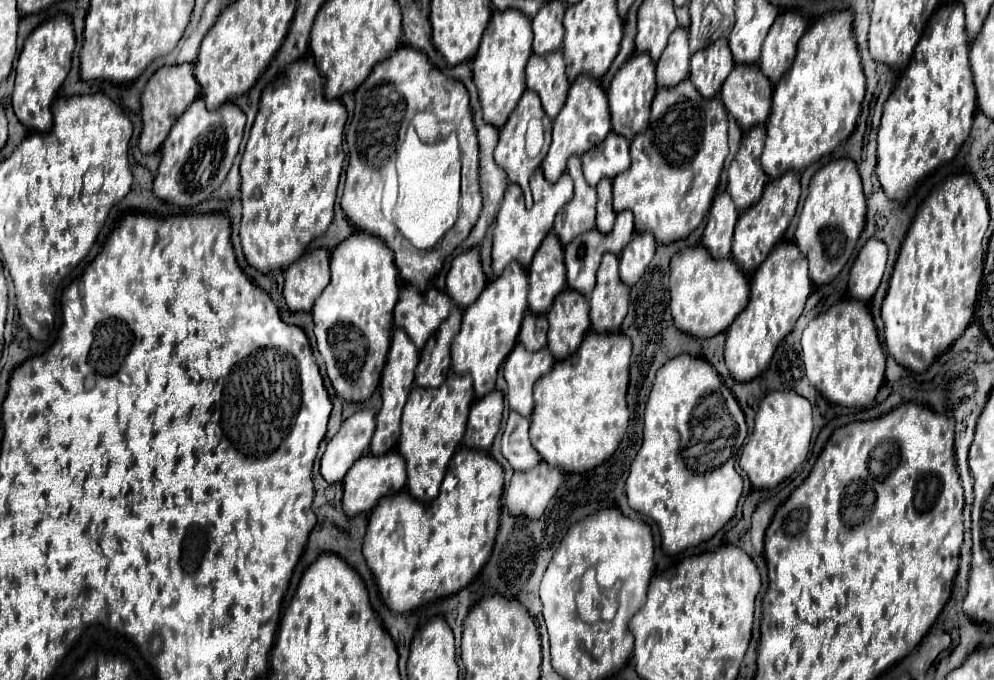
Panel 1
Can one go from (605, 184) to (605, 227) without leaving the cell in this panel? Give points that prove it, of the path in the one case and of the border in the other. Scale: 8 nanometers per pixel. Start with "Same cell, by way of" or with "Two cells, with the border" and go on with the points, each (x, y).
Same cell, by way of (602, 206)

